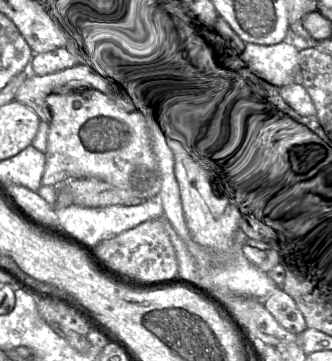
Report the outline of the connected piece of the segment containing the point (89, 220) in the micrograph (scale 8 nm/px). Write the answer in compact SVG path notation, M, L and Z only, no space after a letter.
M158 198L145 200L138 205L110 205L99 208L89 208L71 204L63 209L56 209L60 226L74 236L90 245L96 246L99 242L128 231L150 219L164 218L163 206Z

